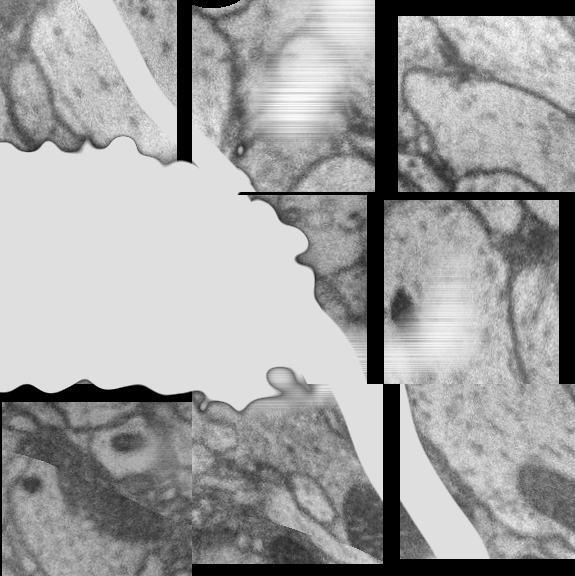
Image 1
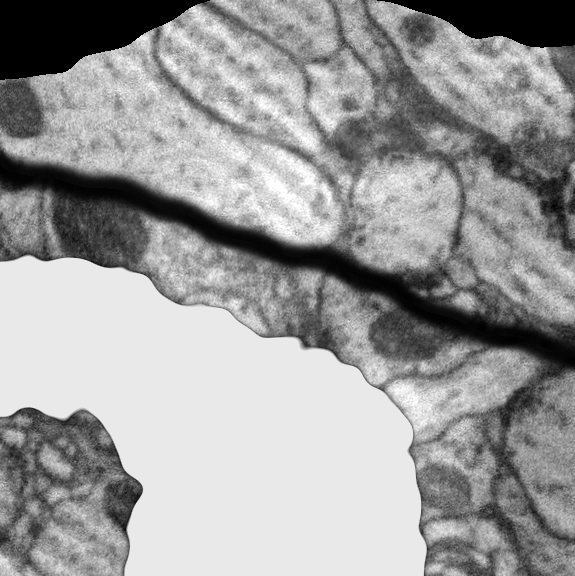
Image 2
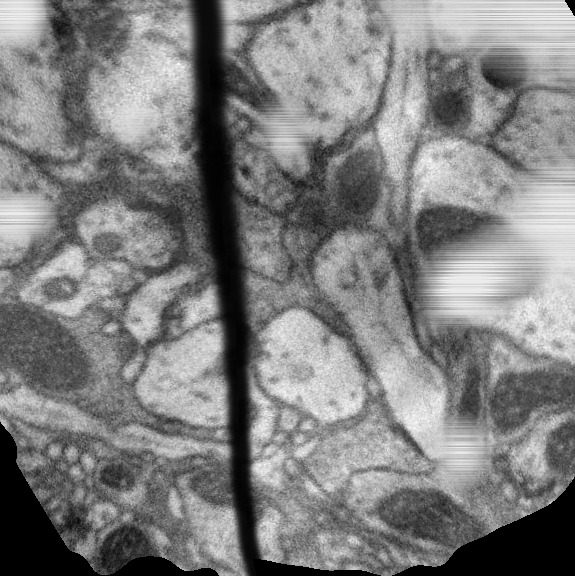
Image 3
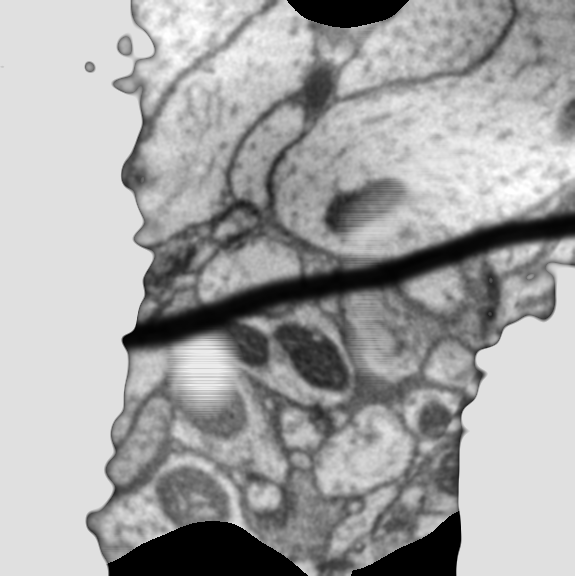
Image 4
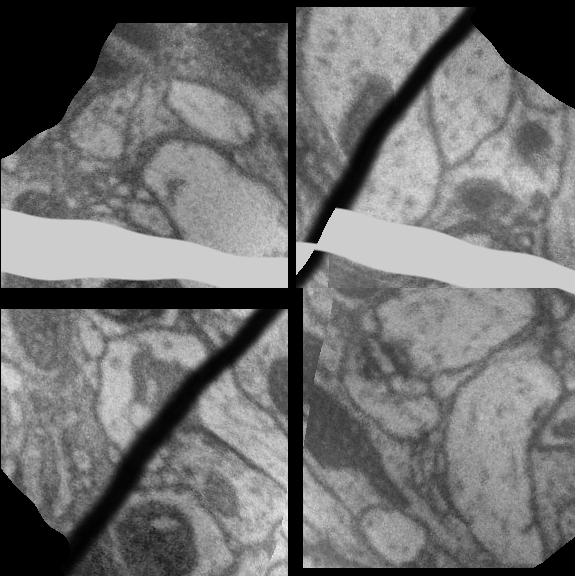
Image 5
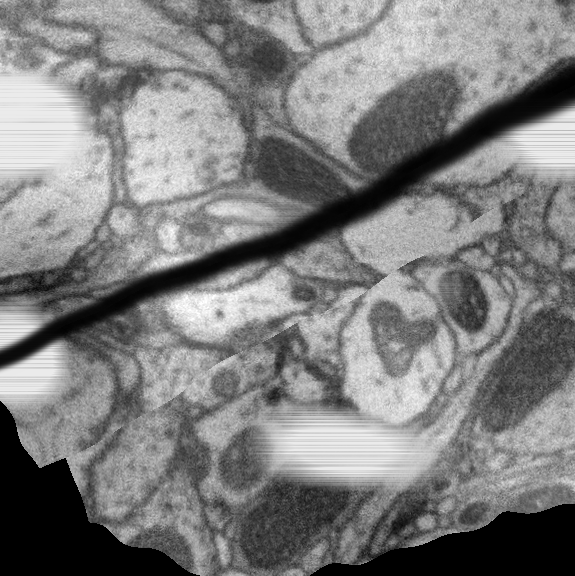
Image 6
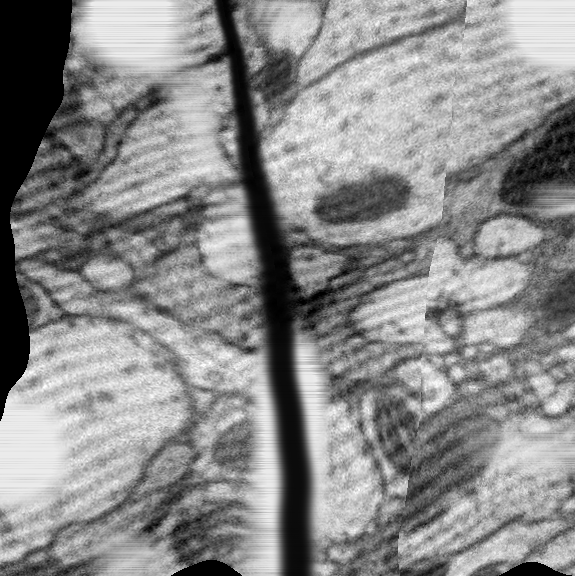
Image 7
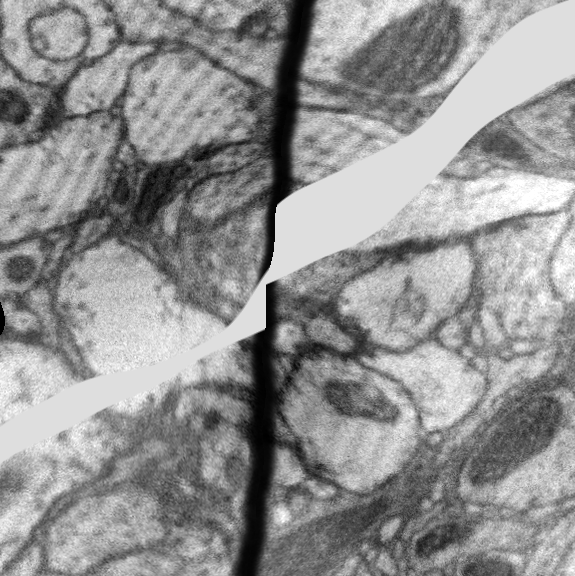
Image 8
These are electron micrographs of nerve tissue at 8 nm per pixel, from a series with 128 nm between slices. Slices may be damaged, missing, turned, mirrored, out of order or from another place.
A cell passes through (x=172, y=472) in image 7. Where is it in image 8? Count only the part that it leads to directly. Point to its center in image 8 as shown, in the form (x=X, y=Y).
(x=96, y=528)

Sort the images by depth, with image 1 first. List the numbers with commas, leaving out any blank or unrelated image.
1, 4, 7, 2, 5, 6, 3, 8

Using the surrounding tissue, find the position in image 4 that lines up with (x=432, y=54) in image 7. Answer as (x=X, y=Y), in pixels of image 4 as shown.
(x=456, y=91)

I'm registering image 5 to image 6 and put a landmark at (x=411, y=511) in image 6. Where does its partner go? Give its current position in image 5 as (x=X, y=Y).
(x=31, y=479)

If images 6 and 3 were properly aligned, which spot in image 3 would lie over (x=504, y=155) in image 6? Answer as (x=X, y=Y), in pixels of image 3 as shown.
(x=422, y=436)

